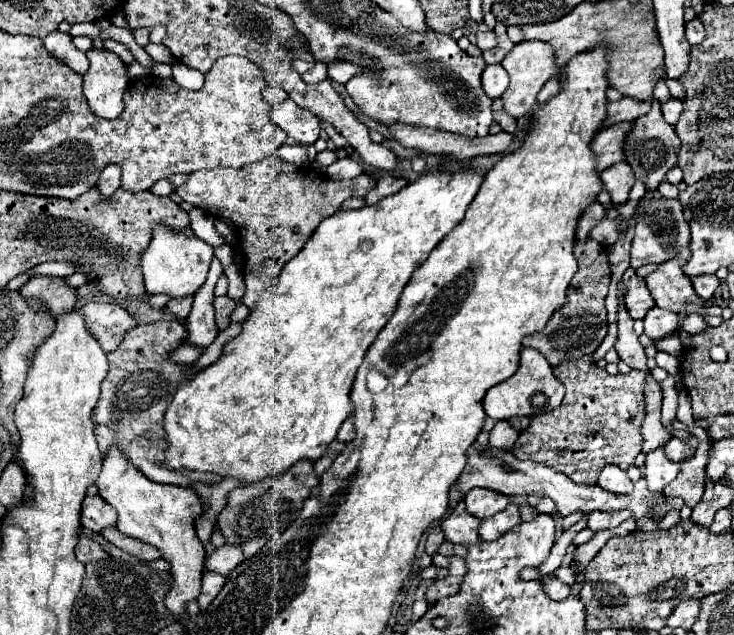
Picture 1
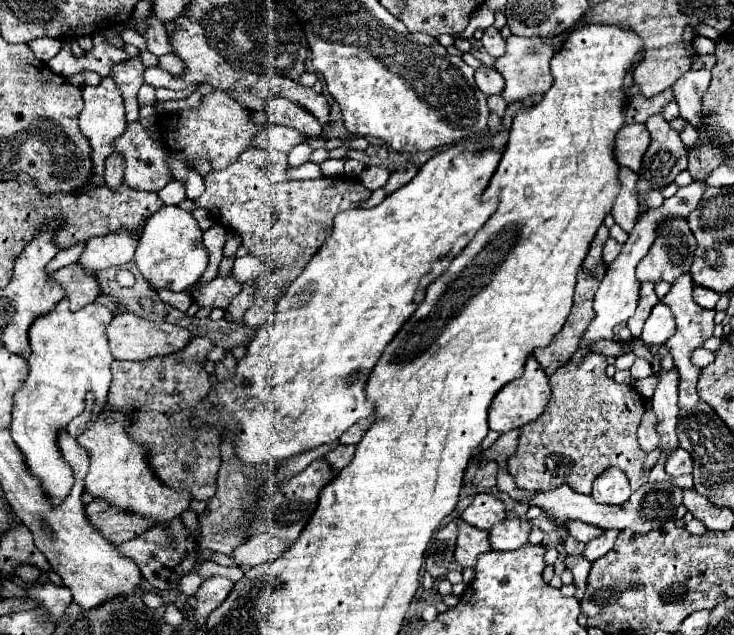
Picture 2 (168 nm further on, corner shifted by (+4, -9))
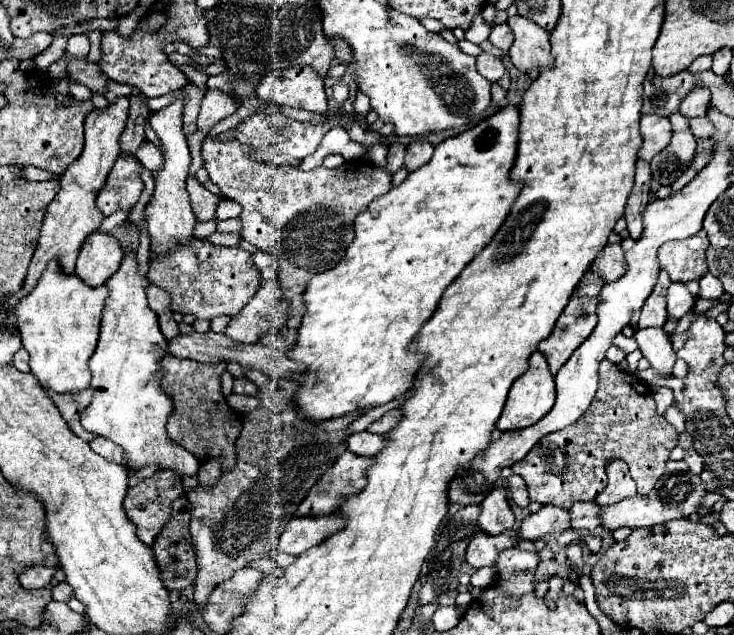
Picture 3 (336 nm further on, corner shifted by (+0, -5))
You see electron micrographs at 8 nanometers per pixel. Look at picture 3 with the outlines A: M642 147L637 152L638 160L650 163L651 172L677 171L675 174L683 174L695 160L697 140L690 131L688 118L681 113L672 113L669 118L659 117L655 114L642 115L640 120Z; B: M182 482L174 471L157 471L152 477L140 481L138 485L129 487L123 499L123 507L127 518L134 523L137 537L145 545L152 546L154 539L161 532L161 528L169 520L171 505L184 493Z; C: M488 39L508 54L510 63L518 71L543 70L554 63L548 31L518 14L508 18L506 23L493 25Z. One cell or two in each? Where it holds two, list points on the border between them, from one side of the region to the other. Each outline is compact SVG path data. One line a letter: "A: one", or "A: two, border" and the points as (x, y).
A: two, border (668, 118), (667, 120), (671, 128), (670, 139), (650, 162)
B: one
C: two, border (507, 22), (513, 36), (513, 41), (507, 52)

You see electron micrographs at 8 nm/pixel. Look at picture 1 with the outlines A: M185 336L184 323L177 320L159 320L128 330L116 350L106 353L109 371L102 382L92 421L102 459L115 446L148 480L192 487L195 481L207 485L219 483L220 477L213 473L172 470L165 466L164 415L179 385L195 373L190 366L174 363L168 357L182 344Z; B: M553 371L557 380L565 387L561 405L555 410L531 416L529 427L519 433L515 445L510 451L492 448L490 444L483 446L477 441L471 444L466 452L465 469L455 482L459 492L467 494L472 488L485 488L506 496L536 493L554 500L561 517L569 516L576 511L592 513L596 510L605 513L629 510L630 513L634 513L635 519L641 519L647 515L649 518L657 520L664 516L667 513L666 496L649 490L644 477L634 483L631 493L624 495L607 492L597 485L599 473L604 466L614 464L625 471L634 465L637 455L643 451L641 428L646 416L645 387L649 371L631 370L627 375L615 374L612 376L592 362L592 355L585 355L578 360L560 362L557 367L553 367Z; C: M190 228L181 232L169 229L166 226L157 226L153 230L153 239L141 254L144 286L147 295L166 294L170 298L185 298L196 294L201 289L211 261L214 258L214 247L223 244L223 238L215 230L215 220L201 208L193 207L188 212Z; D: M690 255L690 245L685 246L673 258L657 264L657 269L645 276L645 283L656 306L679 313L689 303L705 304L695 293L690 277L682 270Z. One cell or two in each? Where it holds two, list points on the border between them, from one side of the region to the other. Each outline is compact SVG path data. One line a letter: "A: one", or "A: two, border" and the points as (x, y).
A: one
B: two, border (511, 450), (517, 457), (530, 459), (553, 467), (577, 483), (596, 484)
C: two, border (190, 227), (200, 239), (203, 239), (213, 247)
D: one

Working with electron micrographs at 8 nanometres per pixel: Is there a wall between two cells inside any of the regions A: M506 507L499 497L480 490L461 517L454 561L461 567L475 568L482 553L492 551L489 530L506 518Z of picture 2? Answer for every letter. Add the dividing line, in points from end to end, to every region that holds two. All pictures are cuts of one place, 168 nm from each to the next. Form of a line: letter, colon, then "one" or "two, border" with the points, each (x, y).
A: two, border (459, 518), (473, 526), (487, 532)

